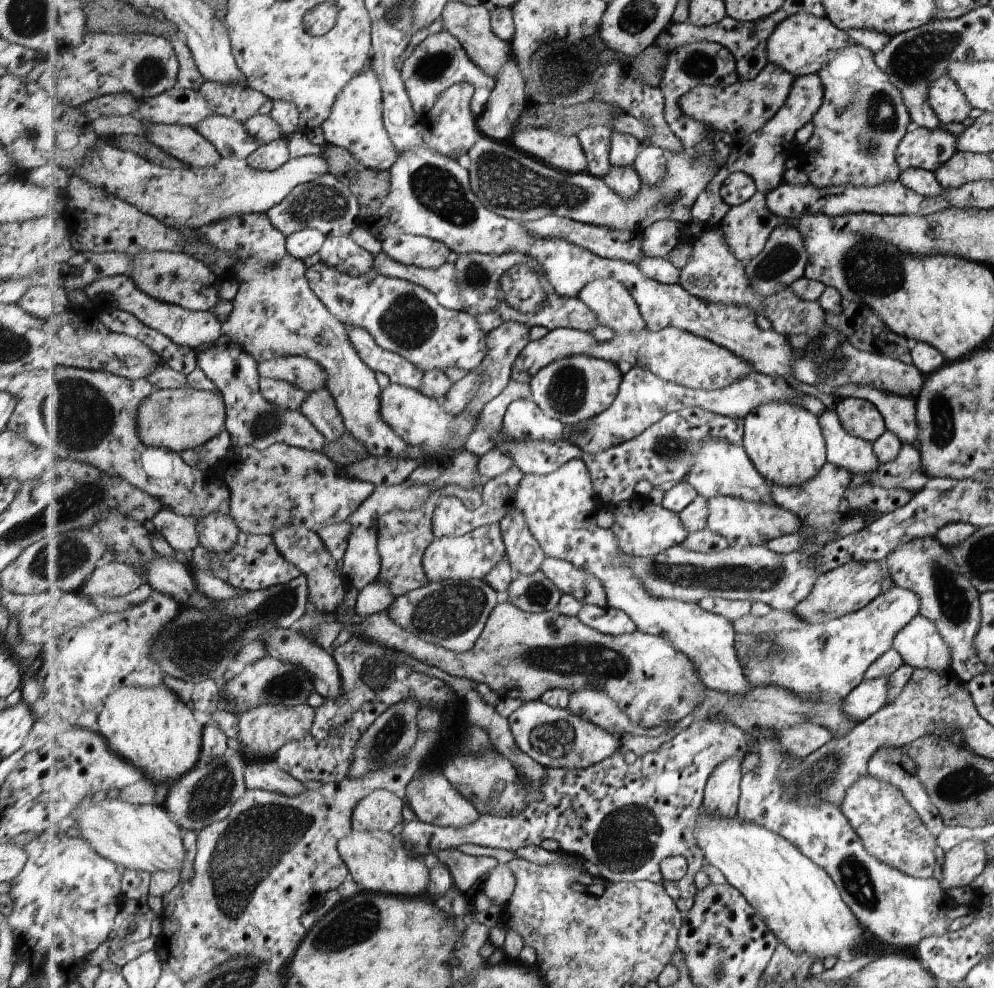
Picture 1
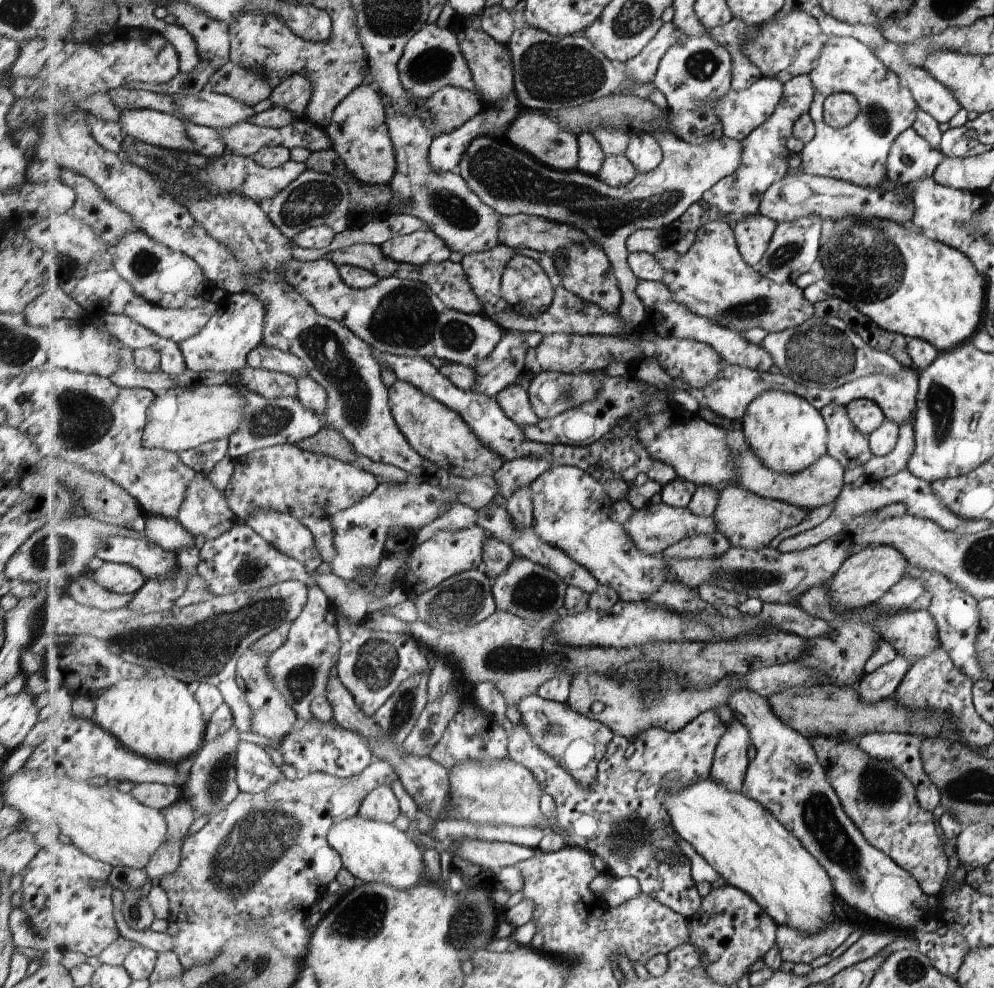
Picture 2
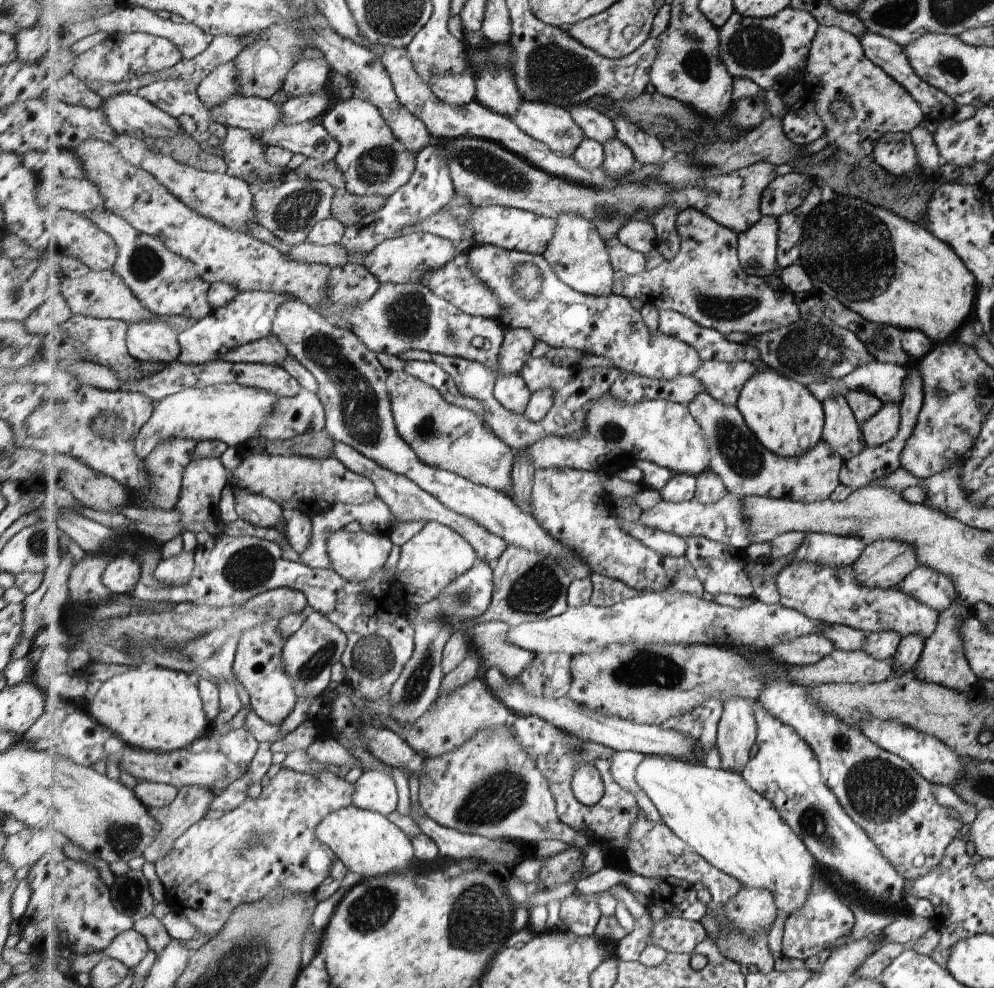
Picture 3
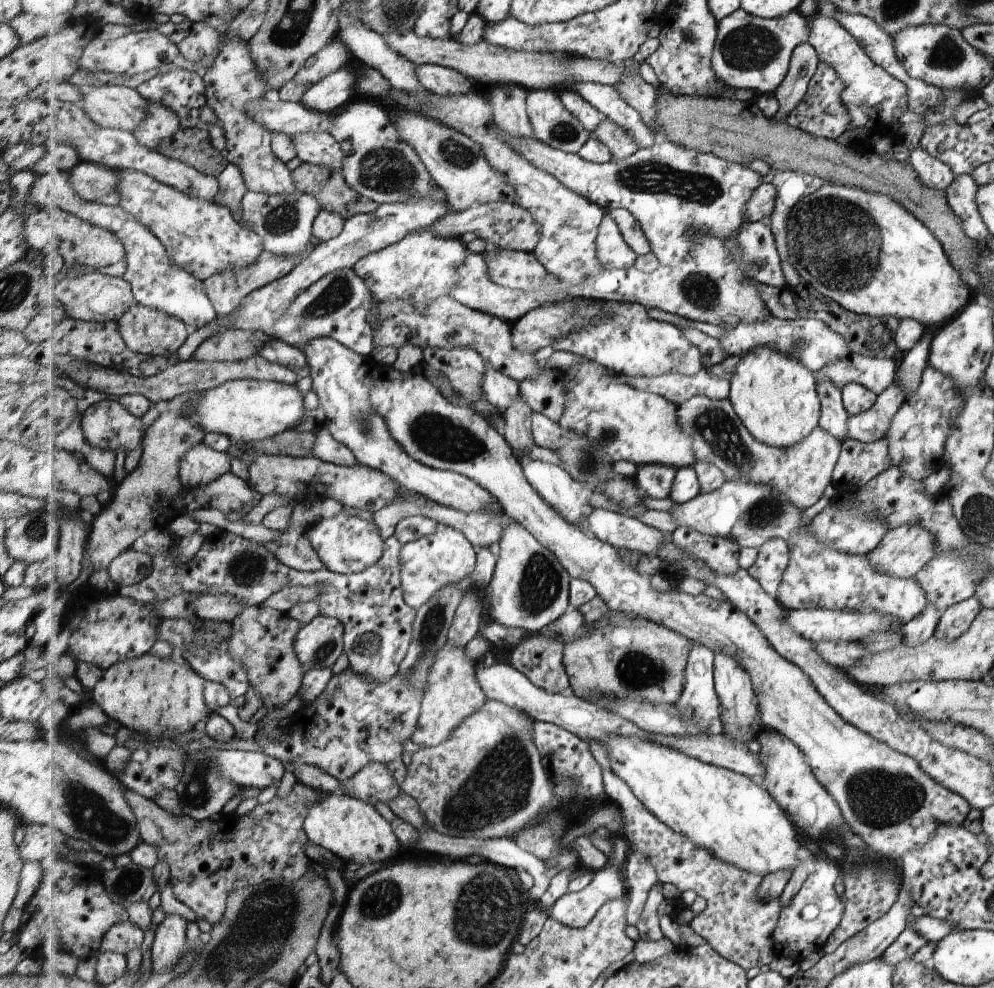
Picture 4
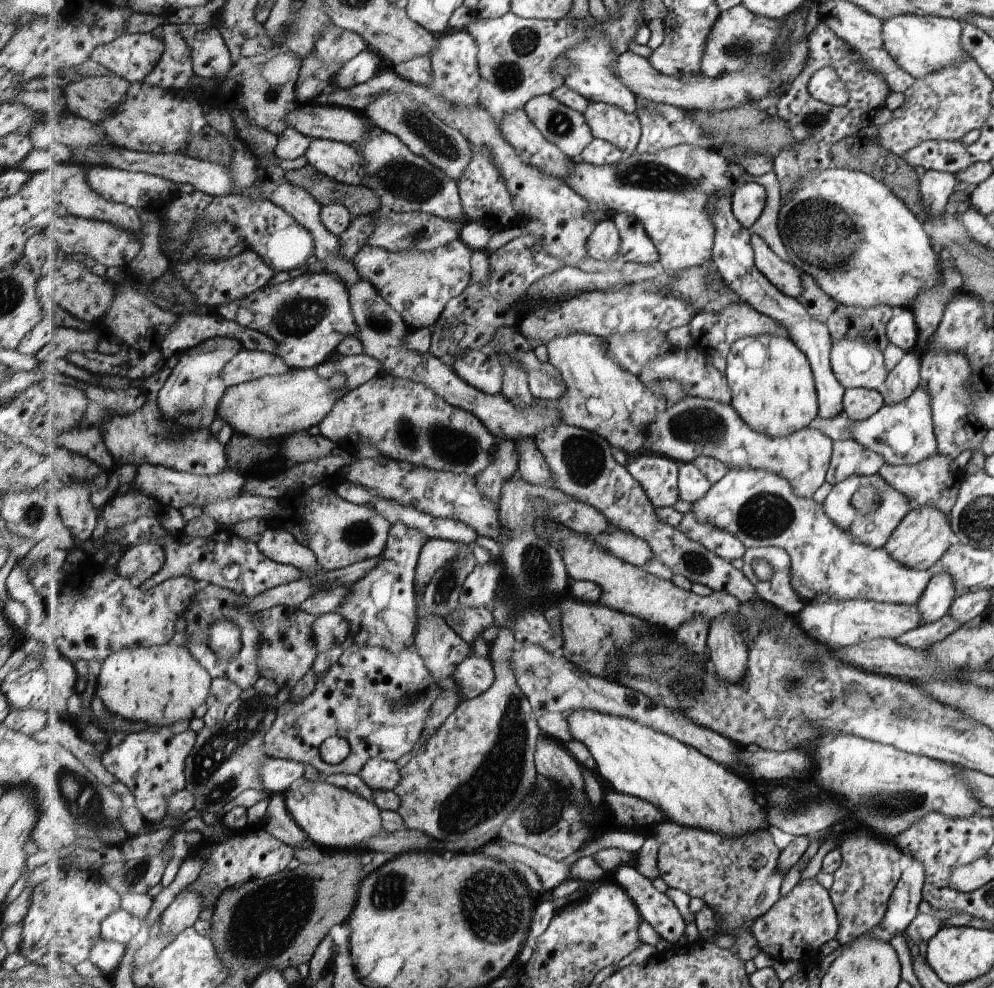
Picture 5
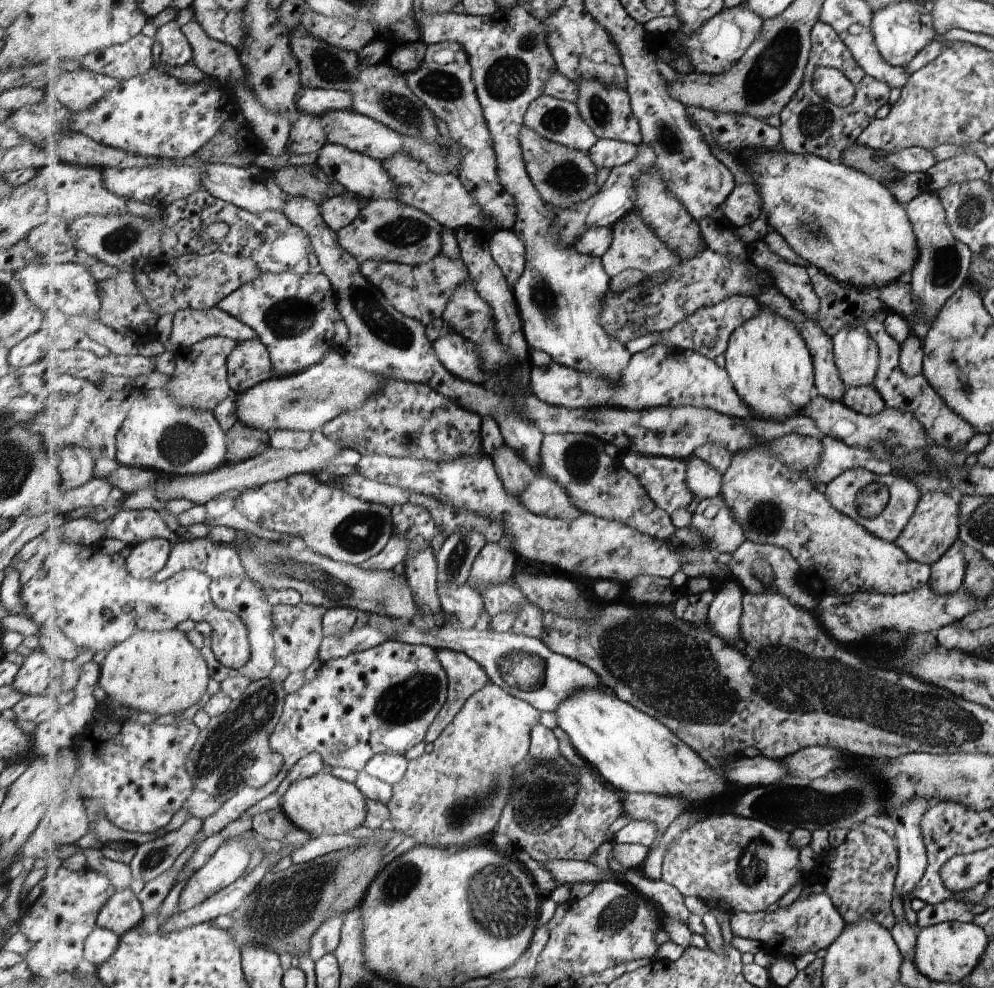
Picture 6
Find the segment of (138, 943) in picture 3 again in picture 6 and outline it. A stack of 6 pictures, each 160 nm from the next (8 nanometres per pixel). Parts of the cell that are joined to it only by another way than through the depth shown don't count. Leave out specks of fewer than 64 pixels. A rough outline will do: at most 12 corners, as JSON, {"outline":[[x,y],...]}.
{"outline":[[129,887],[116,890],[98,926],[123,936],[142,922],[141,902]]}

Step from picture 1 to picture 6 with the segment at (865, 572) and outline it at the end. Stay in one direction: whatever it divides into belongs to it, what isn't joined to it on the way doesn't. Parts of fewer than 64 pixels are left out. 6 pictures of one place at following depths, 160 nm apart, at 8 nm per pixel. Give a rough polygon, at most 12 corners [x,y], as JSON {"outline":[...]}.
{"outline":[[925,492],[893,544],[919,564],[958,539],[957,495]]}

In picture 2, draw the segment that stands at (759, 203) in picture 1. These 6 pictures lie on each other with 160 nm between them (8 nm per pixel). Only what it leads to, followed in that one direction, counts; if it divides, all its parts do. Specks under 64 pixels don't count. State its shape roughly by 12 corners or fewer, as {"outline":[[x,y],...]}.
{"outline":[[763,214],[732,225],[743,259],[759,268],[778,222]]}

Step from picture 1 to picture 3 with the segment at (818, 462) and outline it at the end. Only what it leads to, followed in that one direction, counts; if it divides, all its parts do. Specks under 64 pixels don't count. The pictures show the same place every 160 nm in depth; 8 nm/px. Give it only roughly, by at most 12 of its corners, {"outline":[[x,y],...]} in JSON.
{"outline":[[769,367],[738,409],[762,446],[798,457],[824,438],[823,403]]}

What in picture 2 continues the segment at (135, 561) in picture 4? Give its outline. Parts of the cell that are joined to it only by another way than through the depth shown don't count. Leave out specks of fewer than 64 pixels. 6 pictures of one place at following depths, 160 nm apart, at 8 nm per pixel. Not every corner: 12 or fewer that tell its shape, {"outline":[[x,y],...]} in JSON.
{"outline":[[105,561],[93,574],[120,596],[135,596],[147,580],[131,564]]}

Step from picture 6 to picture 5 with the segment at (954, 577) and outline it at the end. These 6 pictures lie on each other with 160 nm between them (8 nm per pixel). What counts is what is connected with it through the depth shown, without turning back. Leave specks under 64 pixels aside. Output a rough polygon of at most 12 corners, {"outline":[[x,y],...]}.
{"outline":[[949,572],[933,574],[917,603],[921,622],[948,614]]}

